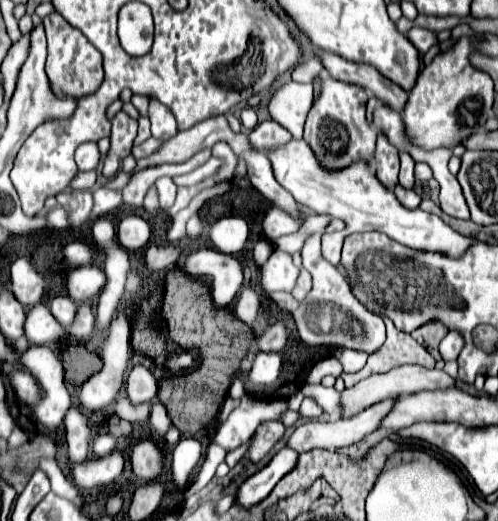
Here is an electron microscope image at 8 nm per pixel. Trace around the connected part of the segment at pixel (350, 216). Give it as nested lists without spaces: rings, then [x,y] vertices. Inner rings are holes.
[[[291,139],[289,143],[267,151],[267,157],[271,161],[277,183],[283,185],[295,197],[299,205],[305,205],[307,209],[313,209],[315,213],[331,215],[345,223],[343,231],[324,233],[321,239],[322,255],[335,267],[339,265],[339,259],[341,259],[343,241],[352,233],[379,231],[407,247],[419,247],[423,251],[425,249],[443,251],[447,255],[463,255],[463,251],[473,241],[477,241],[465,235],[457,235],[457,231],[451,229],[447,223],[443,223],[437,215],[425,213],[421,209],[413,209],[413,211],[405,209],[397,201],[395,193],[387,191],[375,179],[367,163],[353,163],[351,167],[345,167],[343,171],[323,171],[323,167],[315,163],[315,155],[311,155],[311,147],[307,147],[303,139],[301,141]]]

